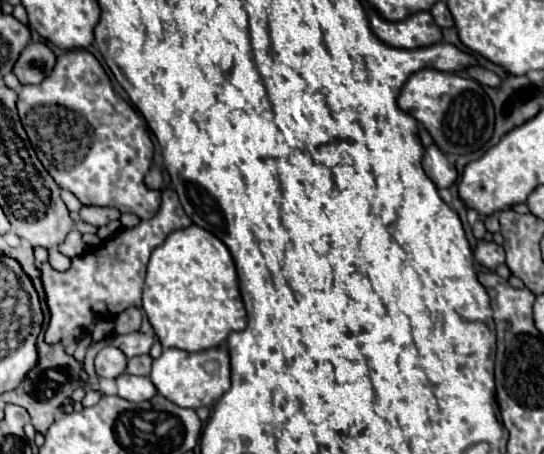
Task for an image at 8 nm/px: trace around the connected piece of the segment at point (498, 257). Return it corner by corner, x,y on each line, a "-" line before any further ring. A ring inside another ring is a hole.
480,242
478,248
474,250
474,258
490,268
490,270
496,270
500,264
504,264
504,248
494,244
494,242

